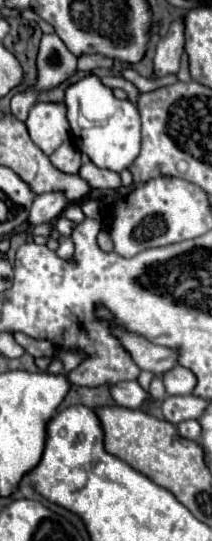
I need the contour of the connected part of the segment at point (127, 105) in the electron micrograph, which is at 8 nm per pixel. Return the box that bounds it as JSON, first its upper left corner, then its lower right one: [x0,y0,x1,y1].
[65,75,141,173]

